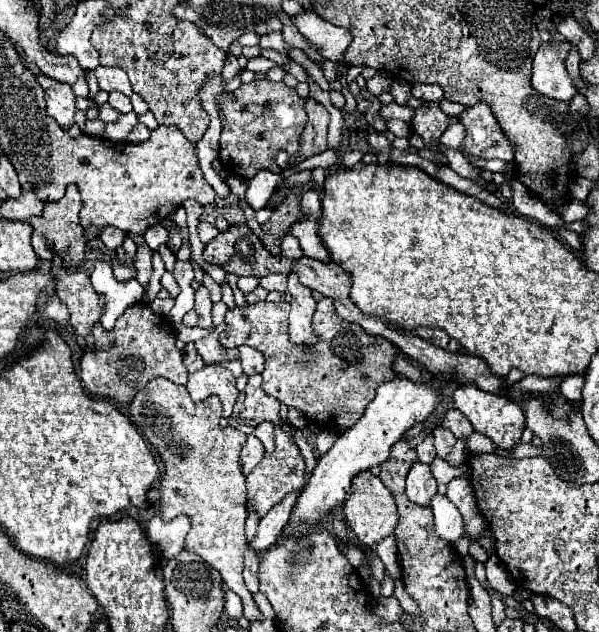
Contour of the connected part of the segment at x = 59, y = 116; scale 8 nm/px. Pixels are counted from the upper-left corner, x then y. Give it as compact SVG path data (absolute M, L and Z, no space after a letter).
M38 74L36 80L44 88L44 100L46 100L48 116L54 118L60 126L72 126L74 124L74 112L76 112L72 86L56 82L46 74Z

